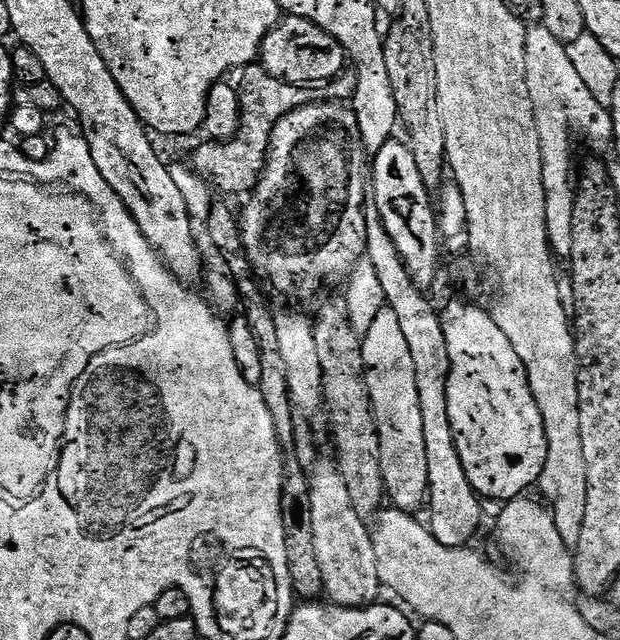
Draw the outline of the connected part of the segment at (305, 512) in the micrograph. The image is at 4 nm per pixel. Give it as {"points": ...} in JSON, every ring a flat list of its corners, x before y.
{"points":[[294,459,285,465,283,484,277,493,277,517,283,520,283,561,287,564,287,581,303,603,315,603,324,596,325,578,317,560,313,544,313,519,311,518,311,482,309,473]]}

